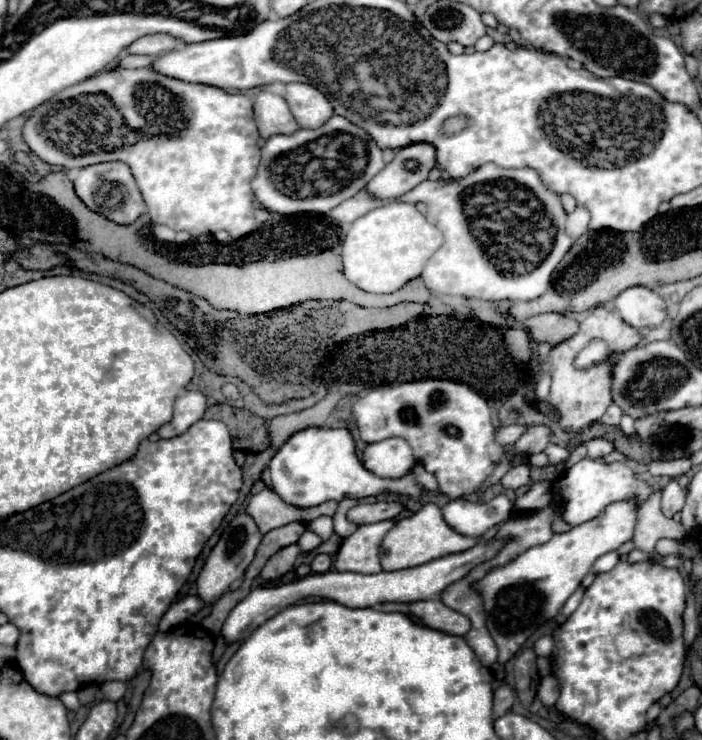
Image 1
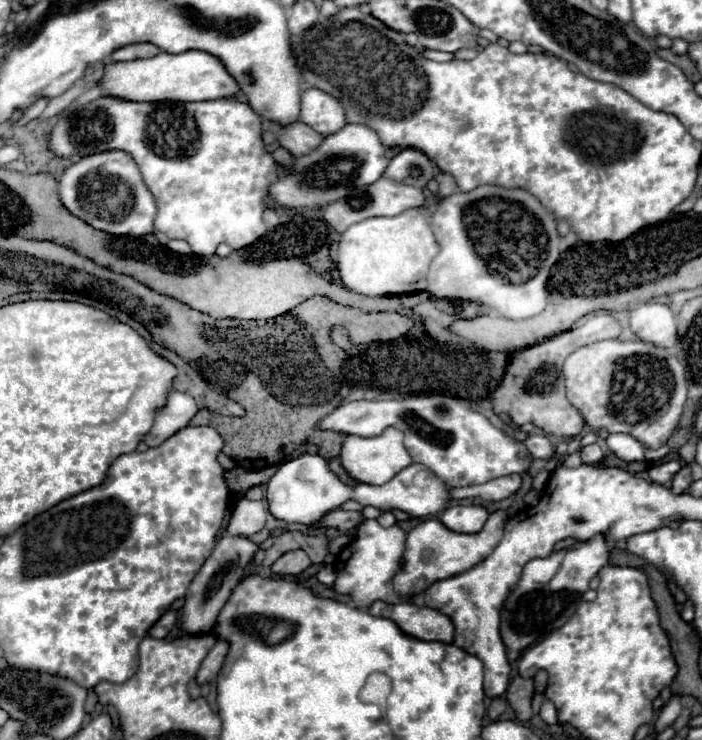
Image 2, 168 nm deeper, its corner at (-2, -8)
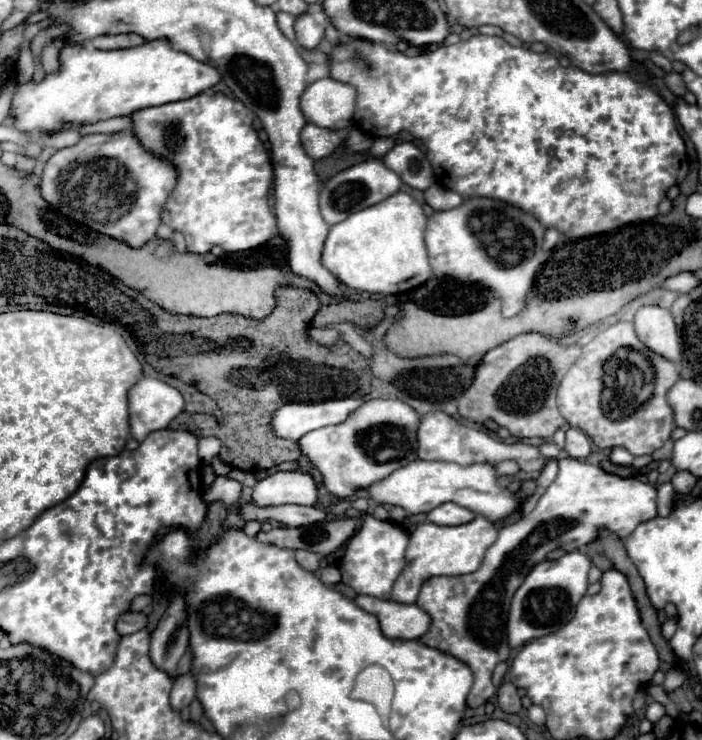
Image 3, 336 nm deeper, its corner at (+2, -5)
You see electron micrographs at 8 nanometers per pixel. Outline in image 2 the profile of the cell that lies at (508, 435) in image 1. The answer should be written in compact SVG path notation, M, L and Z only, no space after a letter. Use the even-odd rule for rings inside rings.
M529 436L529 438L525 440L525 446L527 446L529 452L533 454L533 458L549 460L549 458L555 454L551 442L549 442L545 436Z

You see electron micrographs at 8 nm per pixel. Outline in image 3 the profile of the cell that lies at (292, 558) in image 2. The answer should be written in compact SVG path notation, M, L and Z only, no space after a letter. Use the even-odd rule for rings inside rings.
M295 551L295 559L297 559L297 563L303 567L303 569L307 569L307 571L315 571L317 567L319 567L319 555L315 555L315 553L311 553L311 551Z

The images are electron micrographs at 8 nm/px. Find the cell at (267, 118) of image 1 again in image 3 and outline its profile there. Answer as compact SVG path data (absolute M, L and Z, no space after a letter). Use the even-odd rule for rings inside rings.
M307 123L301 129L301 145L311 159L323 159L331 155L339 147L339 141L341 141L341 135L337 131L323 129L313 123Z

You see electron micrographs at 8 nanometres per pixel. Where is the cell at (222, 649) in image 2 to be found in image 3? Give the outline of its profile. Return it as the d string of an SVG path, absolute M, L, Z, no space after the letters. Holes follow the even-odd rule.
M193 673L177 677L173 691L171 691L173 709L181 711L183 707L187 707L195 699L195 695L197 695L197 677Z

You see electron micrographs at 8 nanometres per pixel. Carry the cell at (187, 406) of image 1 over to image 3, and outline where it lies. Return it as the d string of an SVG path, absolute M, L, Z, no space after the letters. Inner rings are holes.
M143 377L129 393L131 435L143 441L149 433L167 429L183 409L185 399L175 387L159 379Z

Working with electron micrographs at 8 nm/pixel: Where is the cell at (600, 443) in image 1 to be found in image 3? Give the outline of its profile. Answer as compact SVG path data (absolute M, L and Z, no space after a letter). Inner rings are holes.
M569 429L565 435L567 435L565 451L569 453L569 457L585 459L591 453L591 439L581 429Z

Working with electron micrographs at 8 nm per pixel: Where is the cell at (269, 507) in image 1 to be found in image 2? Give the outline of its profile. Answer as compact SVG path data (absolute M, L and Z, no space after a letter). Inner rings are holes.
M241 496L233 504L227 532L231 536L251 536L265 526L267 516L269 516L269 510L263 502Z

